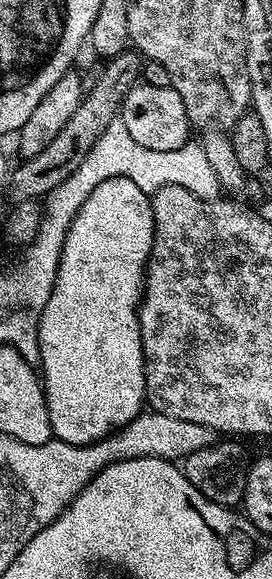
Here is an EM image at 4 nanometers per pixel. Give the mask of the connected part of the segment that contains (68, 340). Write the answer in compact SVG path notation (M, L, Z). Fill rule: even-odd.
M106 178L106 182L98 182L68 228L52 293L40 312L36 339L40 347L38 368L44 385L46 424L52 427L51 435L57 440L93 444L127 426L145 407L140 297L144 294L144 274L153 242L152 197L138 190L130 178Z

